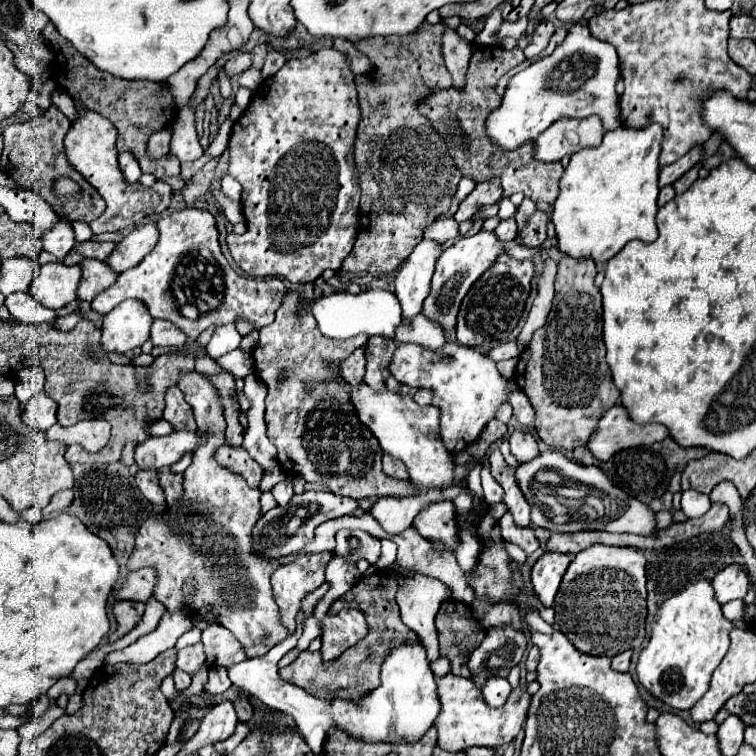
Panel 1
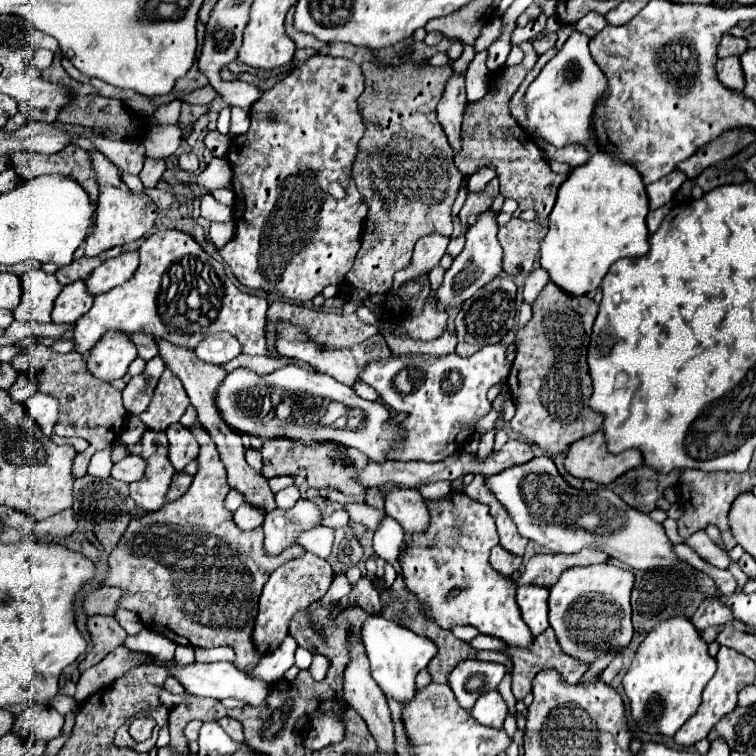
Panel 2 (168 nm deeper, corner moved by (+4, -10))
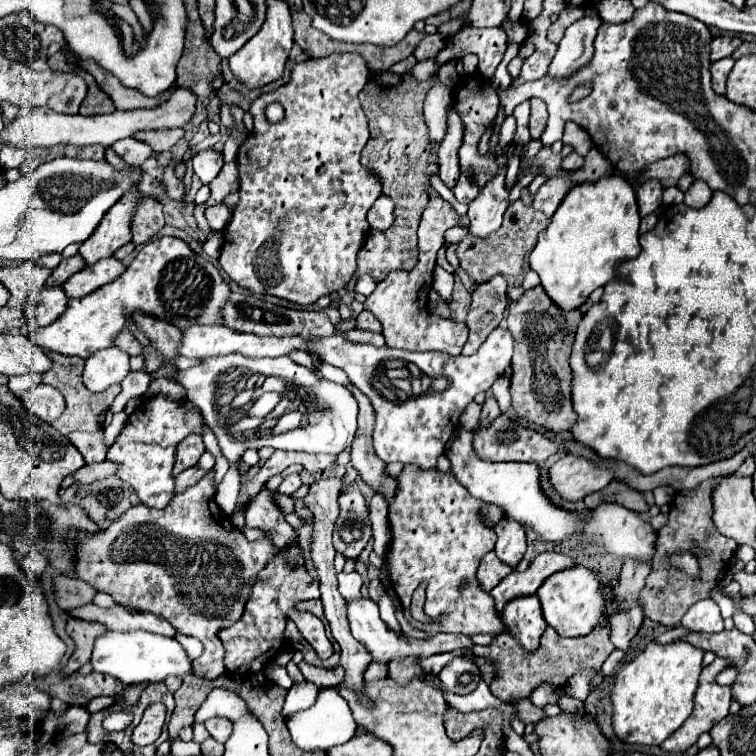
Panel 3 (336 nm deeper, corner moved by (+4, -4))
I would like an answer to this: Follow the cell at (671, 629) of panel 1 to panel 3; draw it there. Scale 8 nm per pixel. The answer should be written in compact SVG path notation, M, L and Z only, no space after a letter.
M681 640L665 646L649 642L647 648L615 676L615 684L611 688L611 724L615 736L625 744L659 746L665 738L679 730L693 712L701 658L703 650Z

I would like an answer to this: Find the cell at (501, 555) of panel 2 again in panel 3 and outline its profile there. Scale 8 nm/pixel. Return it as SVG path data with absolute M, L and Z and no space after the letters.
M489 552L481 558L479 562L479 568L477 568L477 580L479 580L479 586L485 590L485 592L491 592L493 586L497 586L507 574L511 572L511 568L507 564L503 564L495 552Z

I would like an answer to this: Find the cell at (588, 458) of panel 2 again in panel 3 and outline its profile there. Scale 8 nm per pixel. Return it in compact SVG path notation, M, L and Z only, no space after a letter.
M563 454L551 468L549 480L557 494L567 502L583 500L587 494L603 490L613 480L613 470L599 468L585 458Z

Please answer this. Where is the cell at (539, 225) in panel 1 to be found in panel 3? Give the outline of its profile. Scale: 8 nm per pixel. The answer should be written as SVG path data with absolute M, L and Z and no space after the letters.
M517 200L507 208L503 224L497 232L489 234L489 238L473 238L471 234L467 234L465 238L459 240L455 254L459 258L461 268L475 284L483 284L489 278L493 278L495 274L517 276L517 274L521 274L525 256L535 248L537 236L547 224L549 224L549 220L543 212L535 210L533 206L525 206L521 200Z

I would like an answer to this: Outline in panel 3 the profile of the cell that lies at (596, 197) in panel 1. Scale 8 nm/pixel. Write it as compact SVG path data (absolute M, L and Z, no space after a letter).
M607 176L595 184L575 186L549 226L539 234L537 246L529 254L529 268L539 274L545 294L561 306L575 310L589 294L617 278L617 266L639 254L639 210L633 186L621 176Z

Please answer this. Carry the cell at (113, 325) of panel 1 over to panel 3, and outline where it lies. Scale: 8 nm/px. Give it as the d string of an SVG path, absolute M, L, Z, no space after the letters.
M105 348L95 352L83 370L83 386L89 392L103 392L129 374L129 356L119 348Z

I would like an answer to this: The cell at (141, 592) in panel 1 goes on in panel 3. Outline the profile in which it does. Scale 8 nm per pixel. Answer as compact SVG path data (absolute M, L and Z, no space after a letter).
M53 576L53 594L61 610L71 610L71 608L89 604L95 596L95 590L79 578Z

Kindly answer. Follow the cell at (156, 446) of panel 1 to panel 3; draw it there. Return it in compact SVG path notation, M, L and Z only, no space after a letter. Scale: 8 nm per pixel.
M105 460L105 462L101 462L101 464L85 464L81 470L77 470L75 474L73 474L73 484L89 484L89 482L97 482L97 480L101 480L101 478L107 478L107 476L111 476L111 474L115 474L117 472L117 464L113 464L113 462L109 462L109 460Z

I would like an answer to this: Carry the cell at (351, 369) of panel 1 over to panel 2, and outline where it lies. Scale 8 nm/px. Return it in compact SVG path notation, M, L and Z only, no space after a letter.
M241 354L241 356L237 356L235 360L227 362L227 364L222 367L225 368L228 373L231 372L231 370L235 370L235 368L239 368L239 366L245 366L245 368L249 368L249 370L255 370L257 374L269 374L269 372L275 372L277 368L287 366L287 364L299 364L299 366L305 368L305 370L317 372L317 370L309 368L305 362L293 360L293 358L285 358L285 356L281 356L281 358L271 358L271 356L245 356L245 354Z

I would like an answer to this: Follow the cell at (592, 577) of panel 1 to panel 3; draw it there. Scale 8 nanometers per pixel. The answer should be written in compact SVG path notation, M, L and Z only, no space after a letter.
M573 566L573 568L561 570L559 574L549 576L537 590L537 598L541 602L541 610L547 626L551 626L563 638L589 634L603 616L599 576L591 574L587 568L581 568L581 566Z

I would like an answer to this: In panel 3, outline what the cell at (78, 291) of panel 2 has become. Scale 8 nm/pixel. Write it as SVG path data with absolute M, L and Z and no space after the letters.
M61 286L45 288L37 296L29 296L25 304L25 314L33 326L49 326L55 318L65 312L69 298L61 290Z

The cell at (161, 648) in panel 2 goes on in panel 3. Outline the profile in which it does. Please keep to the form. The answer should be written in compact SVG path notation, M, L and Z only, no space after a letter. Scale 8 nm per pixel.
M95 604L79 606L77 610L69 610L69 616L85 620L85 622L99 622L107 630L123 630L123 632L147 630L147 632L169 636L169 638L175 636L175 628L165 618L149 614L149 612L129 610L119 604L115 604L111 608L99 608Z

